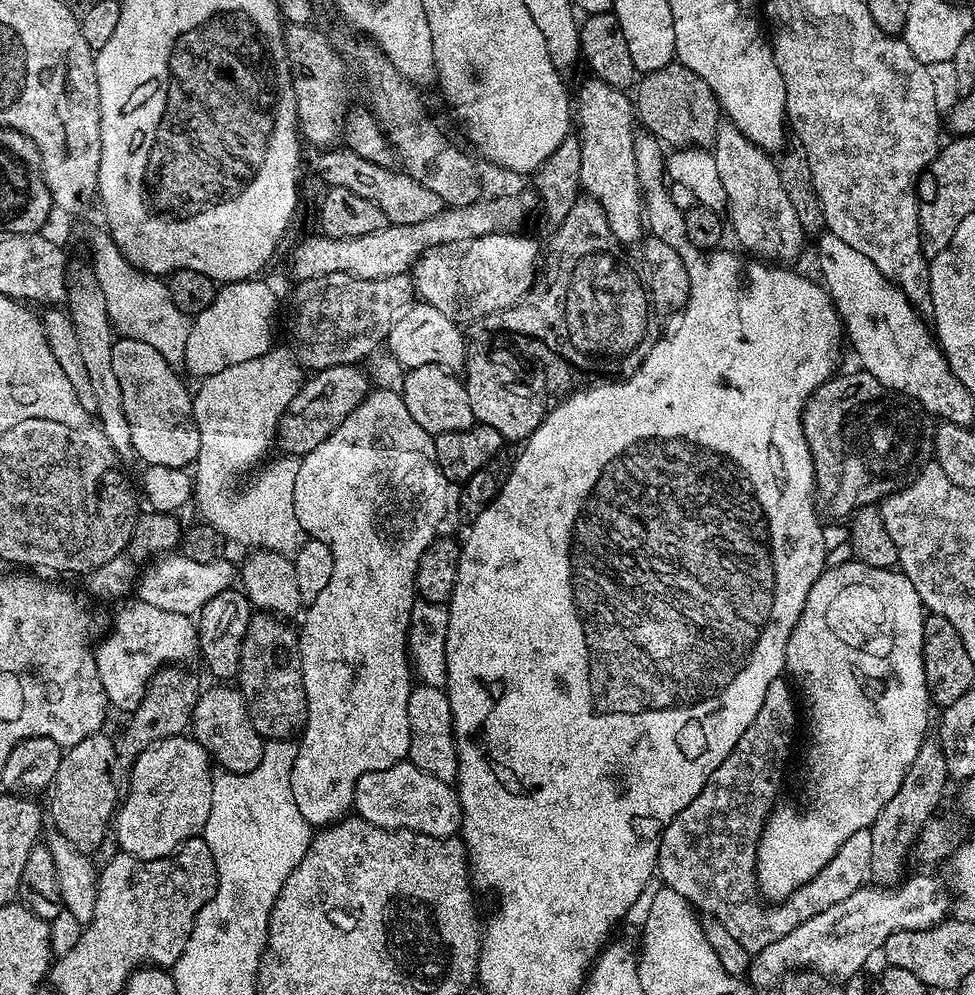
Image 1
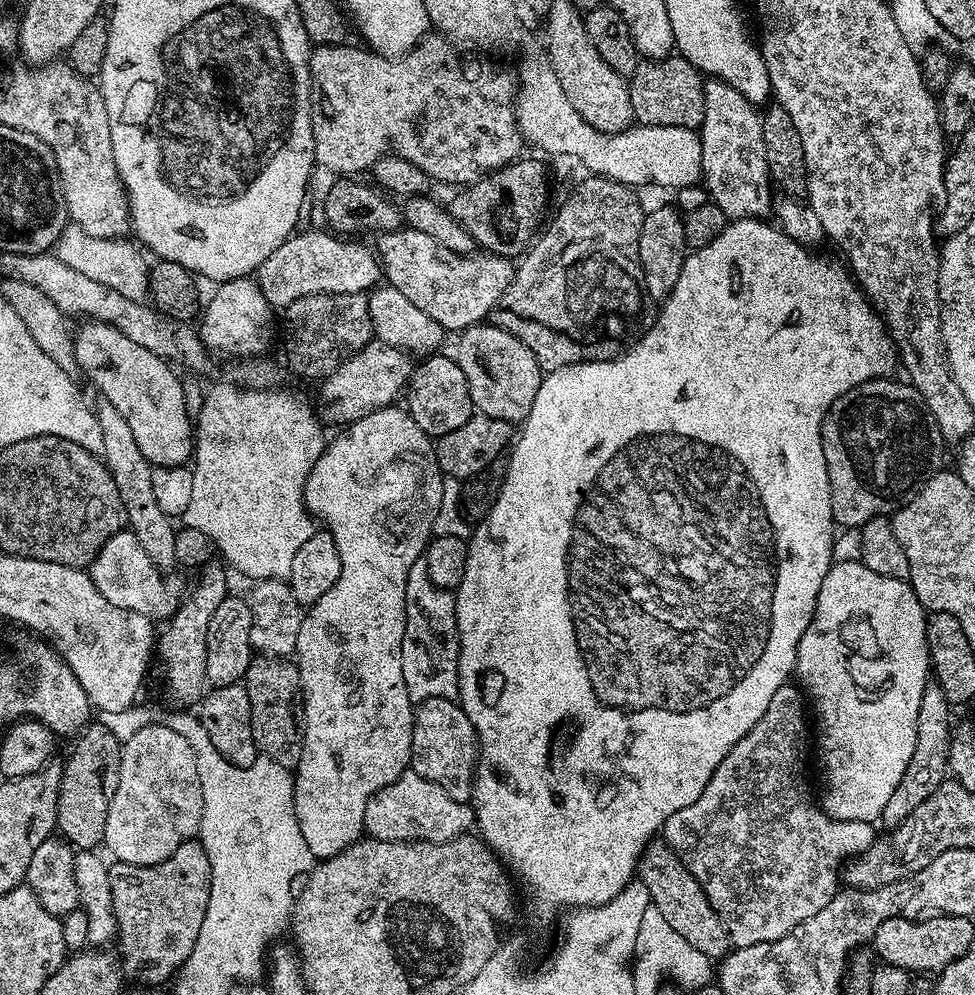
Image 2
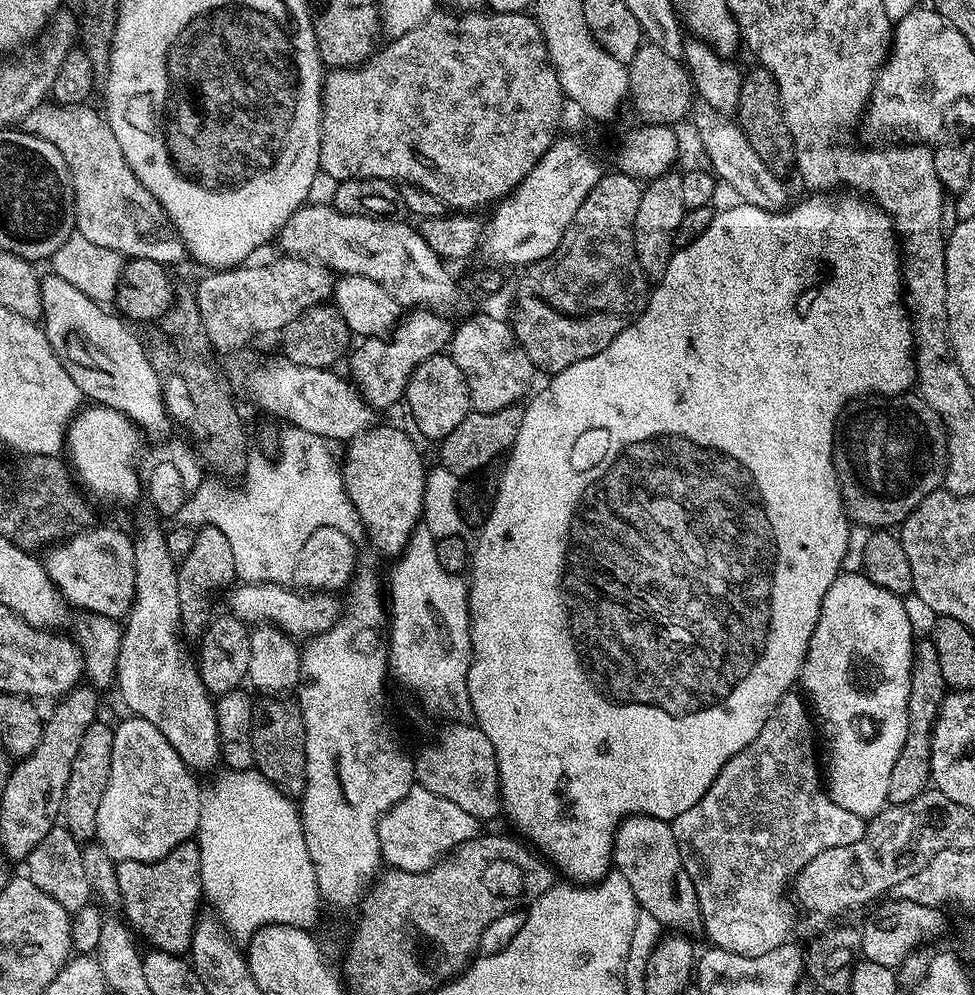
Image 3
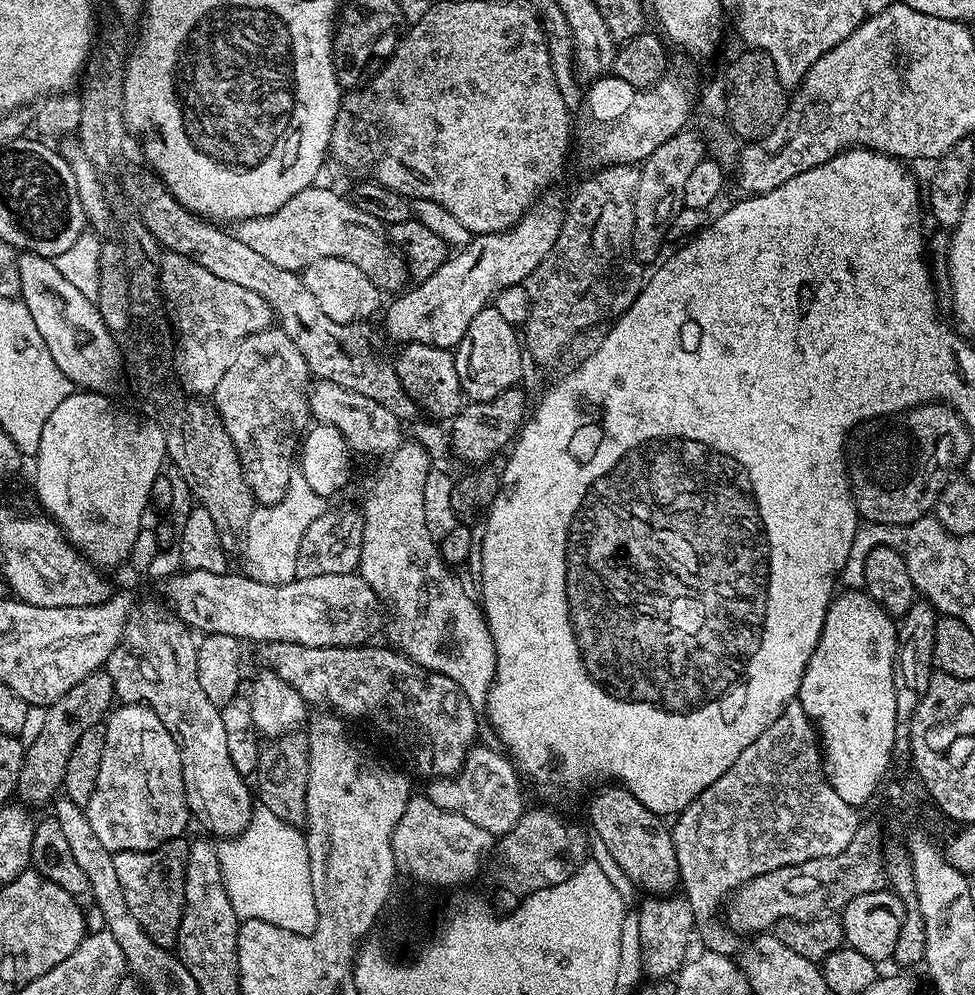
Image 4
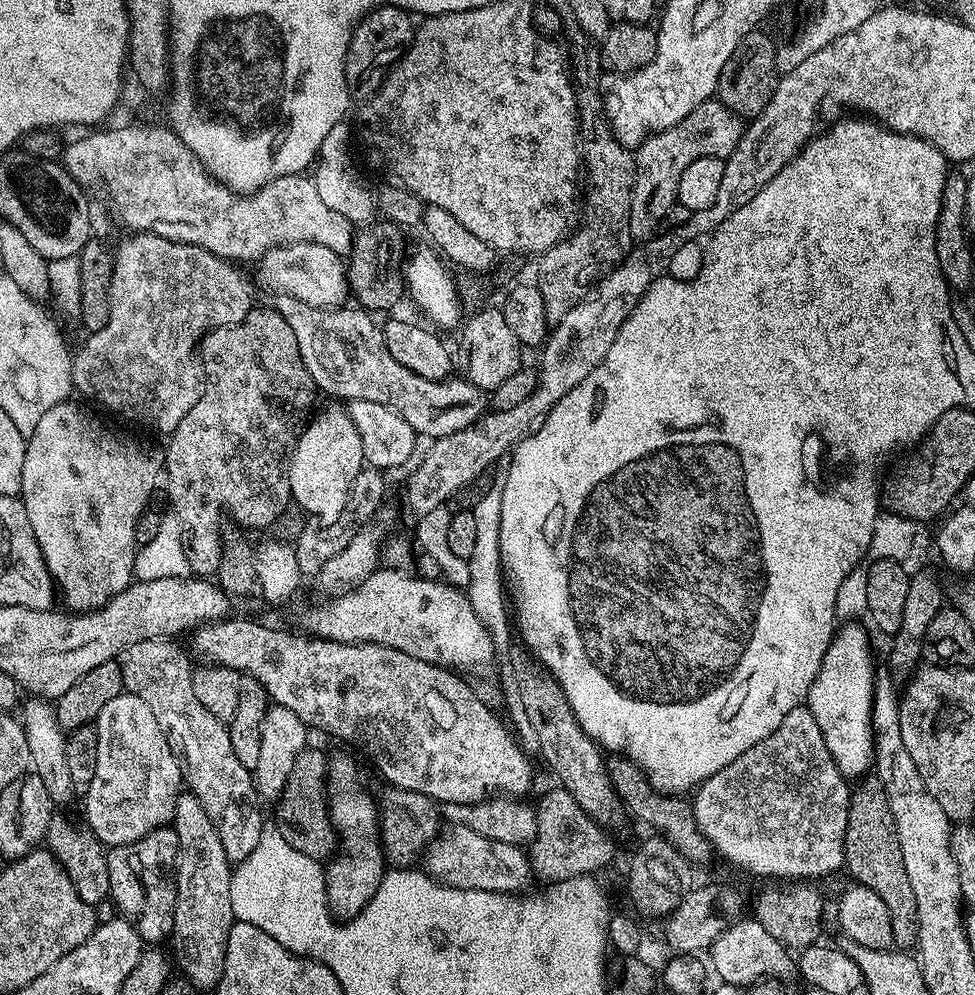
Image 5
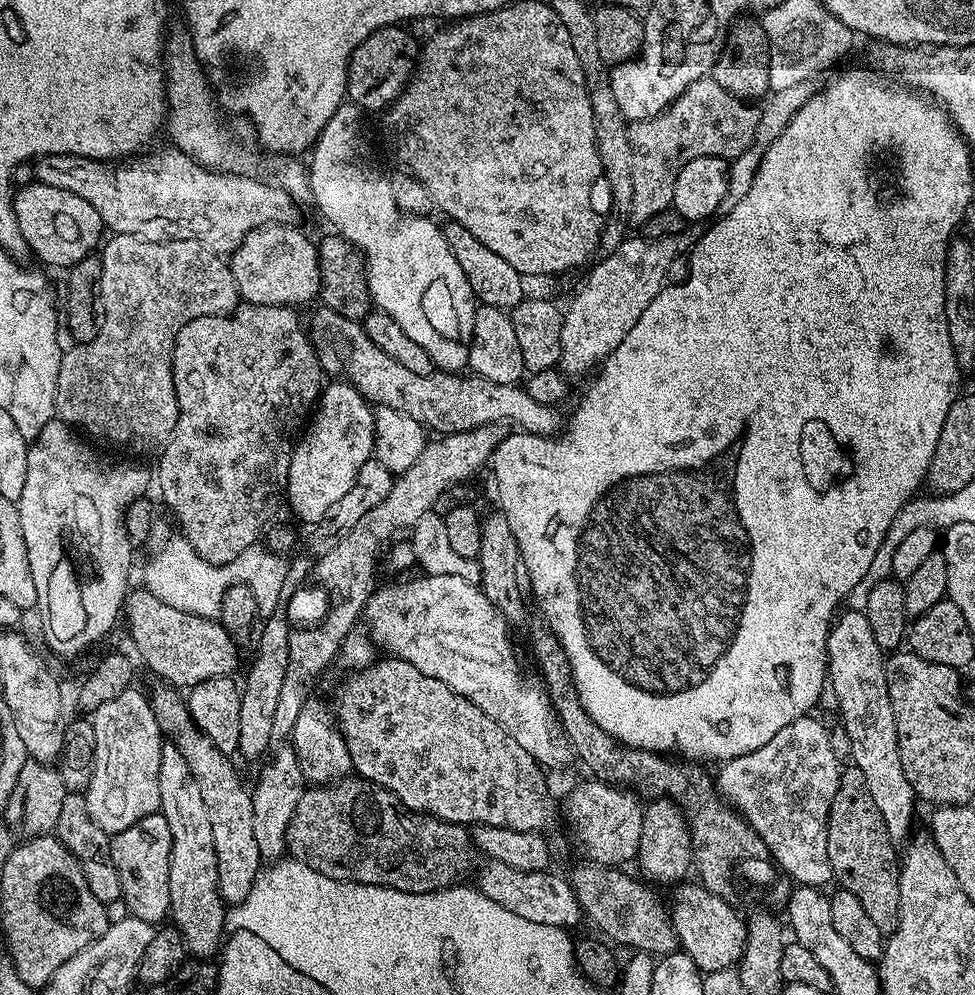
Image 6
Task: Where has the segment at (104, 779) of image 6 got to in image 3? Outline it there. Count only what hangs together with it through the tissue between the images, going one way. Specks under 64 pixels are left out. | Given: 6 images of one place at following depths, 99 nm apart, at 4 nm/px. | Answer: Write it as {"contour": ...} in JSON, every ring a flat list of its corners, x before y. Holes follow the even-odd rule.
{"contour":[[129,715,114,728,114,754,110,758,110,778,106,790,102,790,102,802,98,802,98,822,95,839,106,850,112,861,133,860,154,862,166,858,174,846,195,837,200,825,200,801,202,788,196,785,197,777,186,767,178,750,150,722,140,716]]}

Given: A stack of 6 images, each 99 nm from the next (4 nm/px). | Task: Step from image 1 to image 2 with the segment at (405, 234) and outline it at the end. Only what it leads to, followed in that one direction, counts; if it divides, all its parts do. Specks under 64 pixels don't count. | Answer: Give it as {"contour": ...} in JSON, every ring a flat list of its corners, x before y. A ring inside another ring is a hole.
{"contour":[[297,231,256,269,254,279,273,309,283,310,290,302,298,302,298,298,306,298,310,294,364,294,381,283,380,262,369,245,368,249,364,244,351,244,348,241,351,239,323,231]]}

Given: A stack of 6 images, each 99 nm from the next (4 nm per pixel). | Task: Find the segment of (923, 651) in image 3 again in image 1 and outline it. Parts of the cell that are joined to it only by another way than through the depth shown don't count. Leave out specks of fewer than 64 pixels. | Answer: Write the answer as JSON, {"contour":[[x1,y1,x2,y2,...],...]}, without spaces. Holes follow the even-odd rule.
{"contour":[[925,739,924,745,918,750,914,762,910,762,910,770,906,770,906,778,902,778,902,786,898,786,894,798,882,806,882,814,874,818,870,829,870,880,876,886,895,886,905,879,904,855,913,851,914,845,920,839,920,831,926,826,928,820,937,815,936,807,944,796,944,787,950,784,950,777,944,768,944,757,940,754,940,745,935,739]]}

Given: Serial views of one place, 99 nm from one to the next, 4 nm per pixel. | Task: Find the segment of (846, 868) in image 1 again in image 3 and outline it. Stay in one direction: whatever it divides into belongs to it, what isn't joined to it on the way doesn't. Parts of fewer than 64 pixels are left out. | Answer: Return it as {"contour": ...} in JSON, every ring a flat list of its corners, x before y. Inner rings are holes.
{"contour":[[796,690,786,693,770,714,770,718,766,718,766,726,762,726,762,730,758,730,758,738,754,738,754,742,747,744,741,752,734,754,734,758,730,758,730,762,726,762,726,766,722,766,722,770,718,774,718,778,714,778,710,790,706,790,706,794,702,794,702,798,698,802,694,802,694,806,690,806,690,810,686,810,686,814,678,814,676,819,671,821,671,828,674,838,677,840,678,850,681,852,682,862,685,864,690,878,693,879,694,888,697,891,703,924,702,932,703,935,708,935,707,943,709,945,743,956,770,954,770,950,774,950,791,937,788,935,792,932,792,910,784,901,784,887,787,884,789,887,790,881,804,869,806,862,810,862,810,858,818,858,818,854,822,854,822,850,830,850,834,846,846,846,850,842,858,842,858,838,862,838,866,827,865,817,850,814,850,810,842,810,842,806,838,806,838,802,830,799,825,785,822,783,821,769,820,772,816,769,818,740,817,737,816,740,812,737,814,720,812,724,811,719,813,720,813,717,810,715,810,708,805,697]]}

